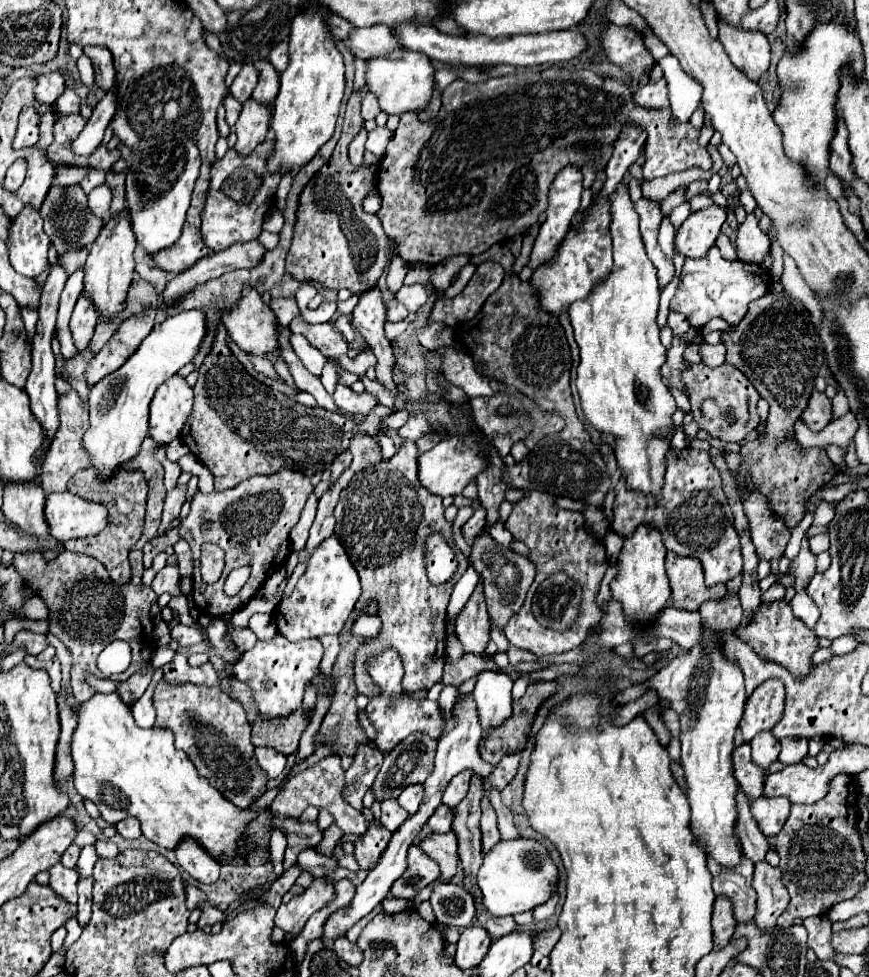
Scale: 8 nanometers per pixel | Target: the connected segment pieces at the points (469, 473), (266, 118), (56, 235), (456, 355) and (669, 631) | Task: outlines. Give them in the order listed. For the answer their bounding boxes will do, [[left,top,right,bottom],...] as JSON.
[[418,432,490,496],[234,98,272,156],[40,184,104,256],[438,348,494,398],[654,606,702,650]]

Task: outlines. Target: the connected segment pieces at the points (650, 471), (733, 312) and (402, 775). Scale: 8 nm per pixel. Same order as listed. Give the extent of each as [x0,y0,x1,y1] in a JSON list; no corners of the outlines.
[[568,180,676,496],[670,248,770,328],[372,734,438,802]]

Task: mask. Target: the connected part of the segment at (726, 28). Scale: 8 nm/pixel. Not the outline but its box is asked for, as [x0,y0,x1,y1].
[718,20,770,80]

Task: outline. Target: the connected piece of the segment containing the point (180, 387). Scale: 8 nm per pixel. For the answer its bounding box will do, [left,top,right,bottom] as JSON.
[150,374,194,444]

